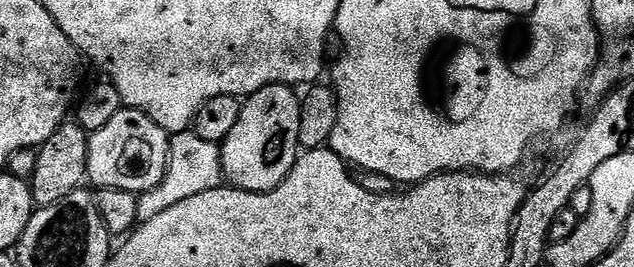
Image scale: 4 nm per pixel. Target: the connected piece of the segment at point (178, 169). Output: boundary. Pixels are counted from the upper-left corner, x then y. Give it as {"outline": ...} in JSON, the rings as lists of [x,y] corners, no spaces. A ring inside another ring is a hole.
{"outline":[[[188,130],[170,137],[168,172],[164,180],[154,190],[146,190],[139,196],[140,223],[153,220],[155,216],[173,208],[182,200],[191,196],[201,195],[203,192],[218,190],[224,181],[224,170],[220,145],[216,142],[203,140],[196,131]]]}

